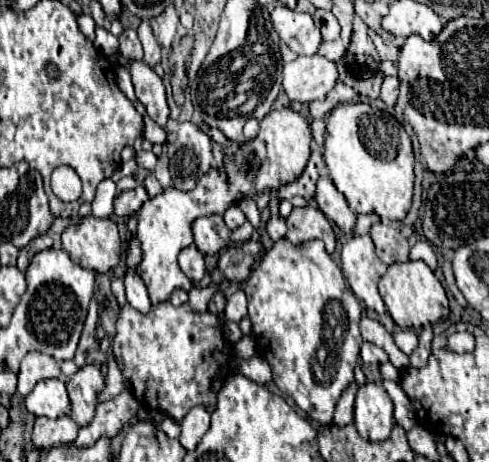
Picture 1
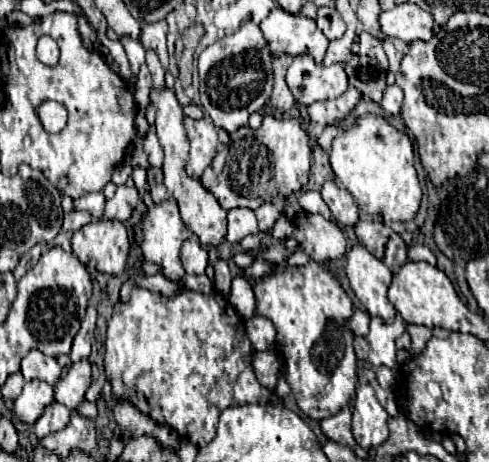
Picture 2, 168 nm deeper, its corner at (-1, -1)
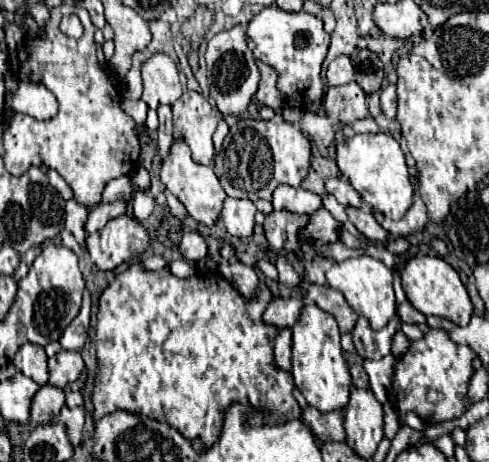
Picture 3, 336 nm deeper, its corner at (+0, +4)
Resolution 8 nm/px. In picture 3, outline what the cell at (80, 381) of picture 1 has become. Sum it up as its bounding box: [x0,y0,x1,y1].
[49,351,85,387]

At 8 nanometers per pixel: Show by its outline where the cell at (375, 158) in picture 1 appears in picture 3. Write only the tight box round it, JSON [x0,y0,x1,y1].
[337,135,413,219]

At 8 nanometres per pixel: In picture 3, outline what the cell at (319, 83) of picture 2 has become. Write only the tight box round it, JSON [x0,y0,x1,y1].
[327,55,355,85]

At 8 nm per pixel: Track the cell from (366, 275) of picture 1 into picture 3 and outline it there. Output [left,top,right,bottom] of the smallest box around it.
[327,255,395,329]

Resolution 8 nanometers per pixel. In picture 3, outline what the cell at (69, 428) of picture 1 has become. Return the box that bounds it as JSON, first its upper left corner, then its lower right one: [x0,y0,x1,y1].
[31,383,65,423]

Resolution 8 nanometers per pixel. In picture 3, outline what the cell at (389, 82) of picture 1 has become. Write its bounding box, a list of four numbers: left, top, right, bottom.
[381,85,397,119]

